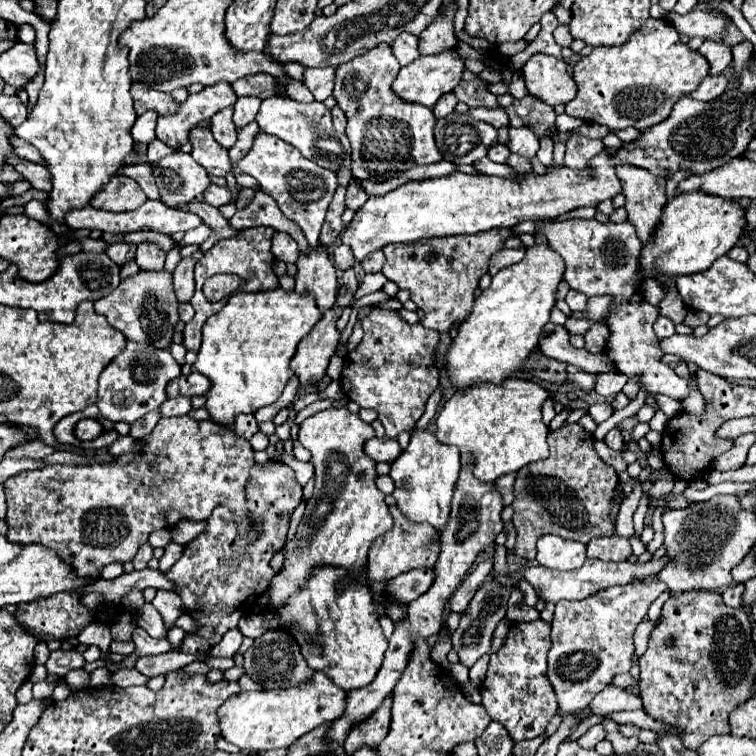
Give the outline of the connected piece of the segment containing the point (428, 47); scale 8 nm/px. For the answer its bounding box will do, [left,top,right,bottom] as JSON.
[419,3,457,55]

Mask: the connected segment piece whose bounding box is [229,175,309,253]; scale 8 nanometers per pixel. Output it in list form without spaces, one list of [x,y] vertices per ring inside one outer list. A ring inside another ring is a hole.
[[[237,175],[237,183],[239,187],[251,187],[255,189],[255,199],[251,201],[251,205],[247,205],[243,211],[237,211],[231,219],[229,225],[233,229],[247,229],[247,227],[257,227],[257,225],[269,225],[275,231],[285,231],[289,233],[297,243],[299,243],[299,251],[307,251],[309,243],[305,239],[305,235],[299,231],[299,227],[295,223],[291,223],[289,219],[285,219],[285,215],[279,211],[277,203],[261,191],[259,183],[247,175]]]

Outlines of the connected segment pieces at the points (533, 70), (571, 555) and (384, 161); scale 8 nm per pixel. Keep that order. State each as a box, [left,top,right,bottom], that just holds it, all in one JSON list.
[[521,53,577,107],[537,535,585,571],[333,43,443,183]]

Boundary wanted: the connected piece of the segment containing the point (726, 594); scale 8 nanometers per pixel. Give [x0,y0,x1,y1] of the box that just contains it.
[721,585,743,607]

